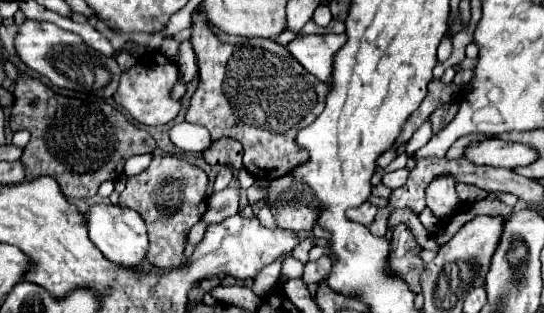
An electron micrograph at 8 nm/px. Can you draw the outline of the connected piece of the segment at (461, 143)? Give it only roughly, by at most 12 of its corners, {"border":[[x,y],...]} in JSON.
{"border":[[483,134],[459,138],[445,158],[455,160],[463,156],[463,150],[473,140],[485,140]]}

